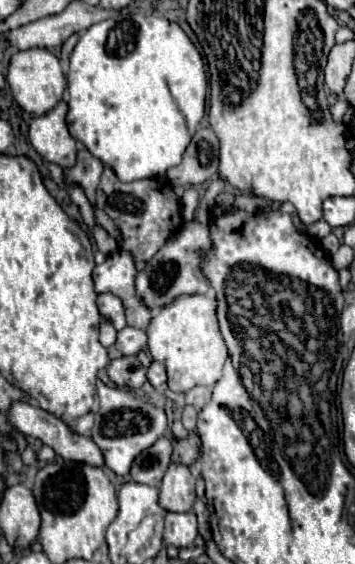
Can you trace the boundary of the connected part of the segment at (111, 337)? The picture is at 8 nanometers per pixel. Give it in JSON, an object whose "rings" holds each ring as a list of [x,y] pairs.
{"rings":[[[102,320],[102,326],[100,326],[100,342],[102,342],[104,348],[110,348],[116,342],[116,330],[106,320]]]}

